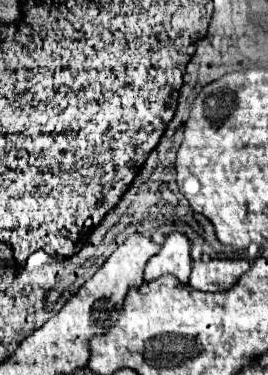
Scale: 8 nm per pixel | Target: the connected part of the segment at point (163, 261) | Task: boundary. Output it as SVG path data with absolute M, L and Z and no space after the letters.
M170 233L166 241L162 243L160 251L148 261L146 271L144 271L144 281L154 281L162 275L172 273L178 277L182 283L186 283L190 275L192 259L190 259L190 241L184 233Z

